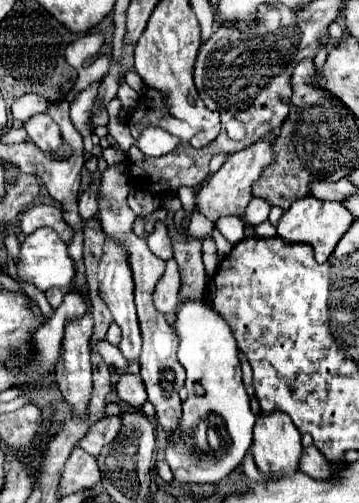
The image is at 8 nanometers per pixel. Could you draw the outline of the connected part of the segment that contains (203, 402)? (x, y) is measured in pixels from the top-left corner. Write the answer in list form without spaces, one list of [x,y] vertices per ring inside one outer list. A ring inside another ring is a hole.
[[[202,296],[198,300],[182,300],[174,316],[168,320],[172,330],[176,332],[180,346],[178,346],[178,362],[186,370],[186,388],[188,388],[188,400],[184,402],[184,416],[180,422],[180,434],[170,442],[166,452],[166,462],[170,464],[174,476],[182,484],[192,482],[218,482],[224,476],[228,476],[244,458],[252,444],[252,428],[256,424],[256,414],[250,410],[250,398],[246,394],[244,382],[242,382],[242,370],[240,370],[240,356],[238,356],[238,344],[232,336],[232,328],[228,322],[216,312],[214,304]],[[208,416],[224,418],[226,424],[226,438],[228,448],[212,454],[202,454],[194,446],[192,432],[196,430],[200,418]],[[188,448],[190,452],[202,456],[202,472],[188,472]]]

